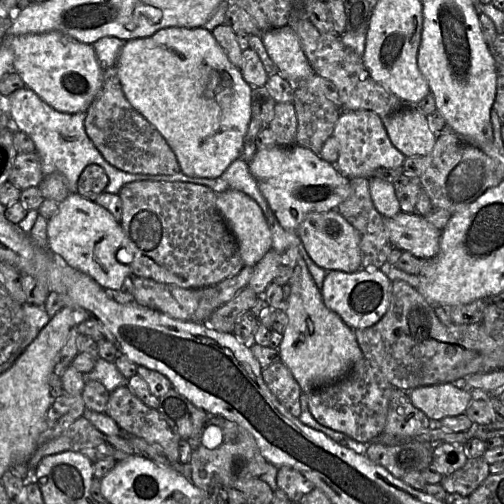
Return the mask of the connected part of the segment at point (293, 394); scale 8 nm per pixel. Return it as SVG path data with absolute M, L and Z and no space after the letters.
M282 362L262 368L262 378L281 405L294 417L301 413L301 387L291 371Z

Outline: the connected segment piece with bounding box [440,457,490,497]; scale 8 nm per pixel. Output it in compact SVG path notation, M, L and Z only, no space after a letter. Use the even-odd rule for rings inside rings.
M482 457L468 458L462 468L444 476L440 485L448 494L468 497L489 475L489 464Z

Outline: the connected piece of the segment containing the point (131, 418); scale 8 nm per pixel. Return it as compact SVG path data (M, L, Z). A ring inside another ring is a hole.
M121 386L109 395L105 413L129 436L137 436L163 448L179 463L180 436L161 417L157 409L146 406L128 388Z

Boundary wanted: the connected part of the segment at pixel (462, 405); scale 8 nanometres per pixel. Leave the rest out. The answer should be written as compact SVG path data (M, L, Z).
M440 383L416 387L409 391L412 403L431 421L465 413L474 399L471 390L460 389L453 383Z

